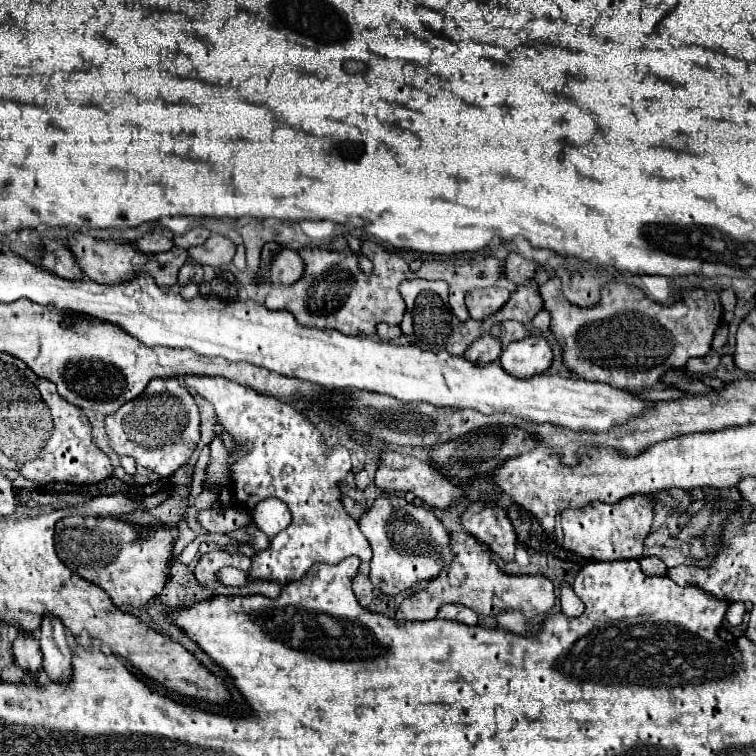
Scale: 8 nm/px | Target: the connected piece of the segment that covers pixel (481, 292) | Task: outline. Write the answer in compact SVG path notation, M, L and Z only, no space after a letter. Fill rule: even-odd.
M488 287L488 289L474 289L466 295L466 307L472 319L484 319L496 313L504 301L510 297L510 291L502 287Z

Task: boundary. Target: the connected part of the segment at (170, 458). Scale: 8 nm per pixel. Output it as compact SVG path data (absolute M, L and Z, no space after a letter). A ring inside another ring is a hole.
M152 379L144 391L144 397L136 397L128 403L124 403L116 413L106 417L106 433L110 437L110 445L118 455L130 455L136 459L138 465L168 477L172 475L176 469L180 469L190 453L192 453L192 445L198 443L198 427L200 427L200 415L198 415L198 407L192 399L192 395L186 391L186 387L178 381L178 379Z

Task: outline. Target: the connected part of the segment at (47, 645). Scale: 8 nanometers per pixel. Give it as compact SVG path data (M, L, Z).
M46 615L40 629L40 649L44 655L44 671L54 683L70 681L72 677L72 649L66 641L64 625L56 617Z

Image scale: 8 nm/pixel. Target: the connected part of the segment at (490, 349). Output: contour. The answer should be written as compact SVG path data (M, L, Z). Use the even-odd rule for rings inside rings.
M486 333L484 337L480 337L478 341L474 341L466 351L464 357L468 361L472 361L474 365L488 365L492 361L498 359L498 353L502 351L502 343L494 337L490 337L490 333Z

